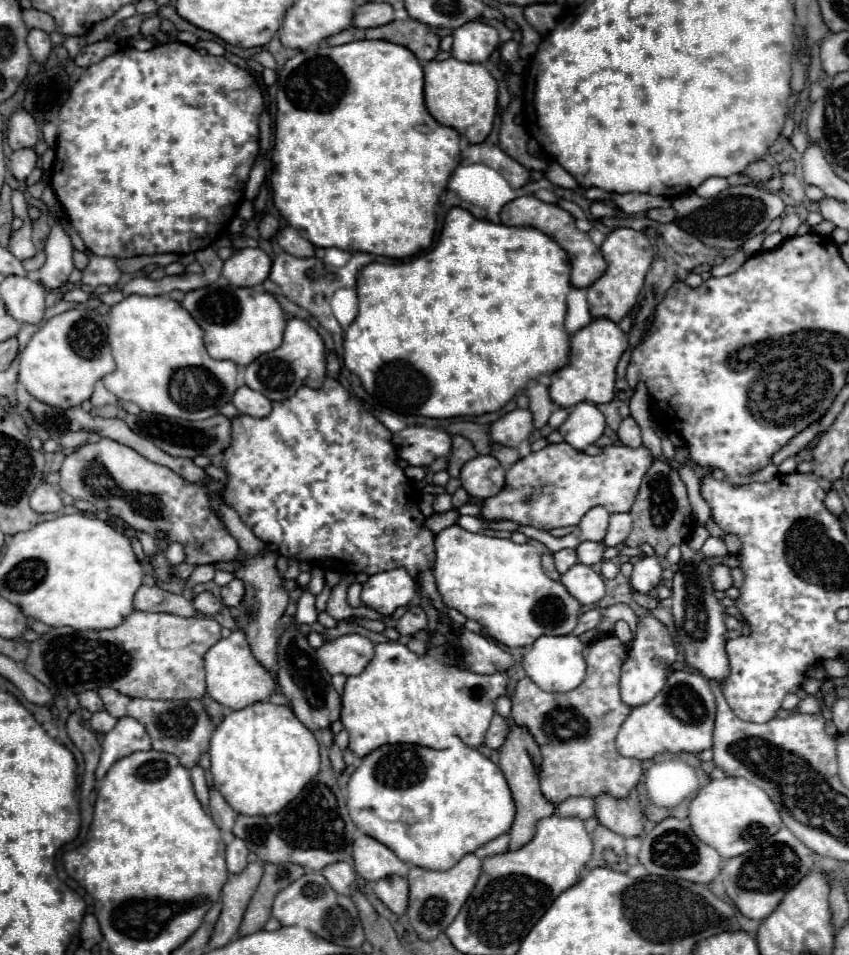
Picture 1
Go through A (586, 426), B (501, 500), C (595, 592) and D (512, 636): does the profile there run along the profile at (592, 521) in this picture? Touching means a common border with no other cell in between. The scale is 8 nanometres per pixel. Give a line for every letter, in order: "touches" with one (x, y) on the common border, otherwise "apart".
A: apart
B: touches (592, 508)
C: apart
D: apart

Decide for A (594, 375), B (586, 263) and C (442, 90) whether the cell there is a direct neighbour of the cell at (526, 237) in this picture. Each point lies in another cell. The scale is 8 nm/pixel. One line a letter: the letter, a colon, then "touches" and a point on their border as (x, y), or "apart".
A: touches (567, 359)
B: touches (549, 238)
C: apart

